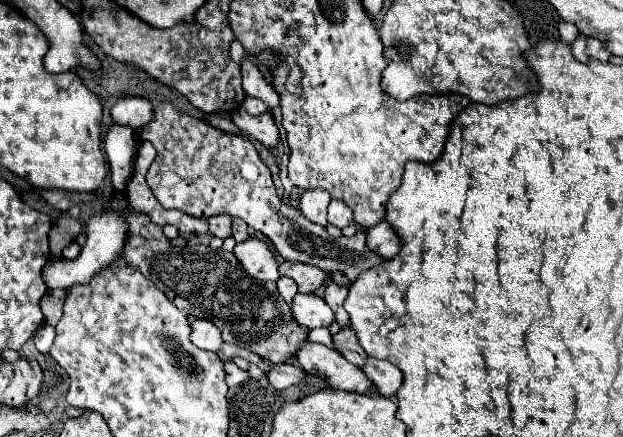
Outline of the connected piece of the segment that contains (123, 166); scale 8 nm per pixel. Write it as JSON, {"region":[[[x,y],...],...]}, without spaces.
{"region":[[[111,124],[109,134],[105,136],[105,152],[111,166],[111,182],[117,192],[123,192],[131,172],[133,172],[133,158],[137,152],[137,132],[129,126]]]}

